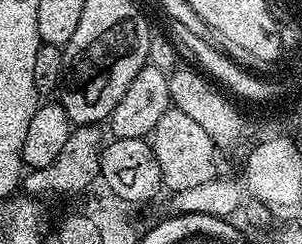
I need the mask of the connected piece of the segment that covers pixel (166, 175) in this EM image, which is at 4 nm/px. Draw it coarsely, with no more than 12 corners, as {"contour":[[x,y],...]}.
{"contour":[[173,106],[149,143],[168,193],[217,176],[217,145]]}

